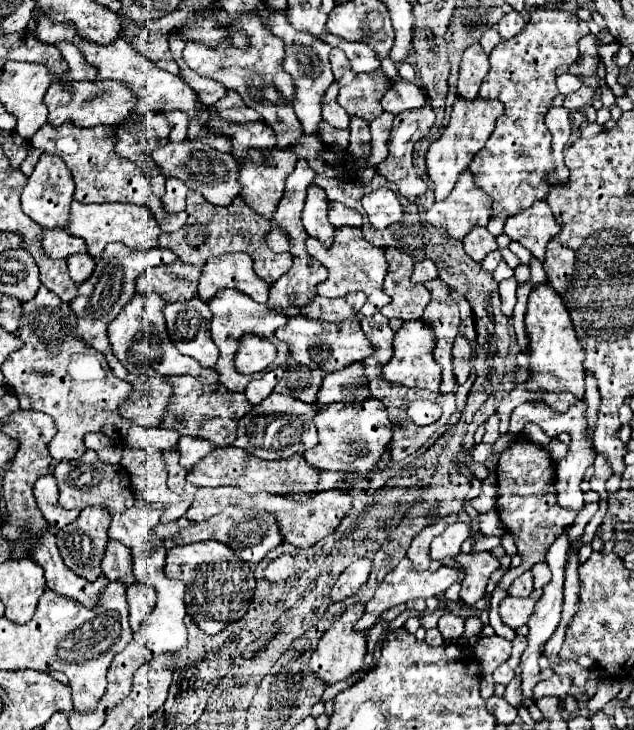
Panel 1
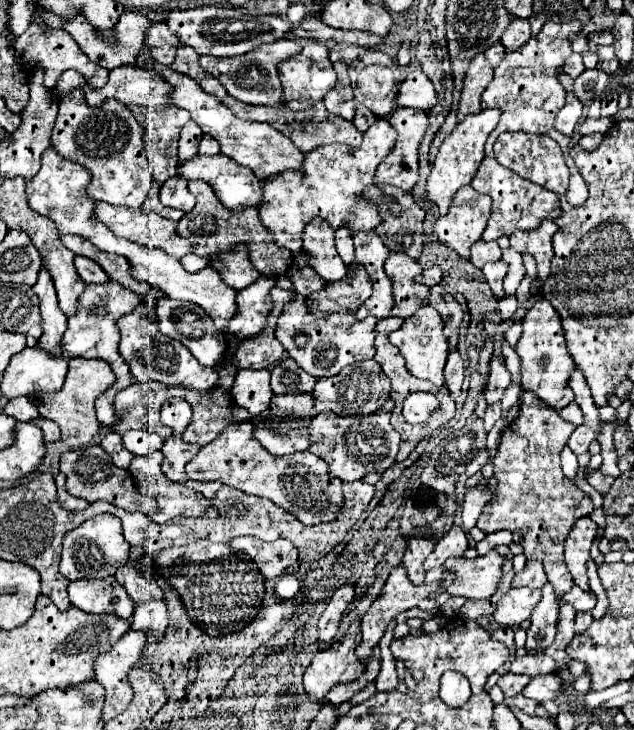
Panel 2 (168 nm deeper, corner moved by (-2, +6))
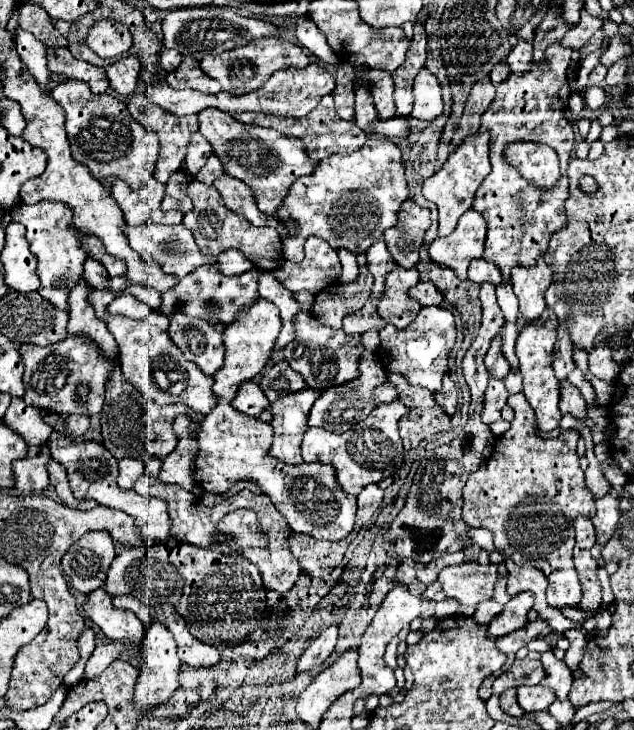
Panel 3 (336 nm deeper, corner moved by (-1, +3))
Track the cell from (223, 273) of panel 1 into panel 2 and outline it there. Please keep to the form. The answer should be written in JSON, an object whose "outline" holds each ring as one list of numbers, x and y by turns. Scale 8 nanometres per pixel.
{"outline":[[244,244,236,246,234,252,218,254,214,260,214,266,218,268,222,280,234,290,242,290,250,286,260,276,260,272,250,264]]}

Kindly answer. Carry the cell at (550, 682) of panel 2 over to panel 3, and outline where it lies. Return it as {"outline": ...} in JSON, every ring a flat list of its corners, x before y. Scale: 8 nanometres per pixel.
{"outline":[[543,685,519,687,517,699,525,711,539,711,539,709,547,709,555,701,555,691]]}

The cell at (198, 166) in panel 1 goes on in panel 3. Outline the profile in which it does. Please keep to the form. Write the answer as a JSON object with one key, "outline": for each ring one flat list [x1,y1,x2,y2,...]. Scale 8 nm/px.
{"outline":[[225,173,219,179,215,179,213,185,221,193,223,203,229,211,245,217,249,223,253,223,257,227,261,227,261,225,275,227,279,231,281,239,287,235,287,227,283,223,277,223,277,219,273,219,271,215,265,215,265,213,259,211,255,197,253,197,253,191,249,189,249,185,245,185,245,181,235,179,235,177]]}

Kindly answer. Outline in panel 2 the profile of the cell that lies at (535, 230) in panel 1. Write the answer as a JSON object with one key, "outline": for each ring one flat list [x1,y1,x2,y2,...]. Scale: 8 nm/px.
{"outline":[[546,220,546,222,542,222,542,228,528,230,528,232,514,232,514,236,510,238,510,246,516,252,530,254,536,260,536,266,538,266,536,280,540,282,540,286,544,284,544,280,550,274,550,260,554,256,552,236,556,230,558,230,558,226,552,220]]}

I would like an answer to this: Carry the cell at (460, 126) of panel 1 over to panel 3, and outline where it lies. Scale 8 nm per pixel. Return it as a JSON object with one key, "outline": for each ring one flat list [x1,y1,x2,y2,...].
{"outline":[[489,131,465,137,465,141,449,153,443,167,423,183,423,197,433,201,439,209,439,237,449,235,457,225,459,215,473,205,473,197,477,187,481,185,481,179,491,171,487,147,489,147]]}

